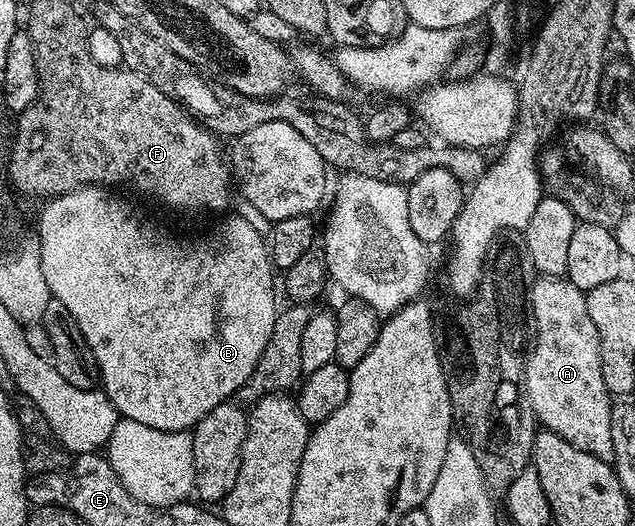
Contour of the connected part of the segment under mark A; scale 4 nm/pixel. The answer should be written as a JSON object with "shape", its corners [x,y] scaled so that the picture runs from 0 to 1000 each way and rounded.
{"shape":[[[849,525],[833,544],[833,576],[843,612],[841,650],[828,683],[825,711],[825,755],[830,764],[835,760],[833,783],[858,814],[882,827],[894,842],[913,850],[913,857],[926,857],[926,865],[939,865],[948,876],[965,878],[961,795],[964,749],[954,741],[951,728],[945,644],[939,637],[939,614],[932,614],[932,605],[926,601],[921,555],[909,549],[896,530]]]}

